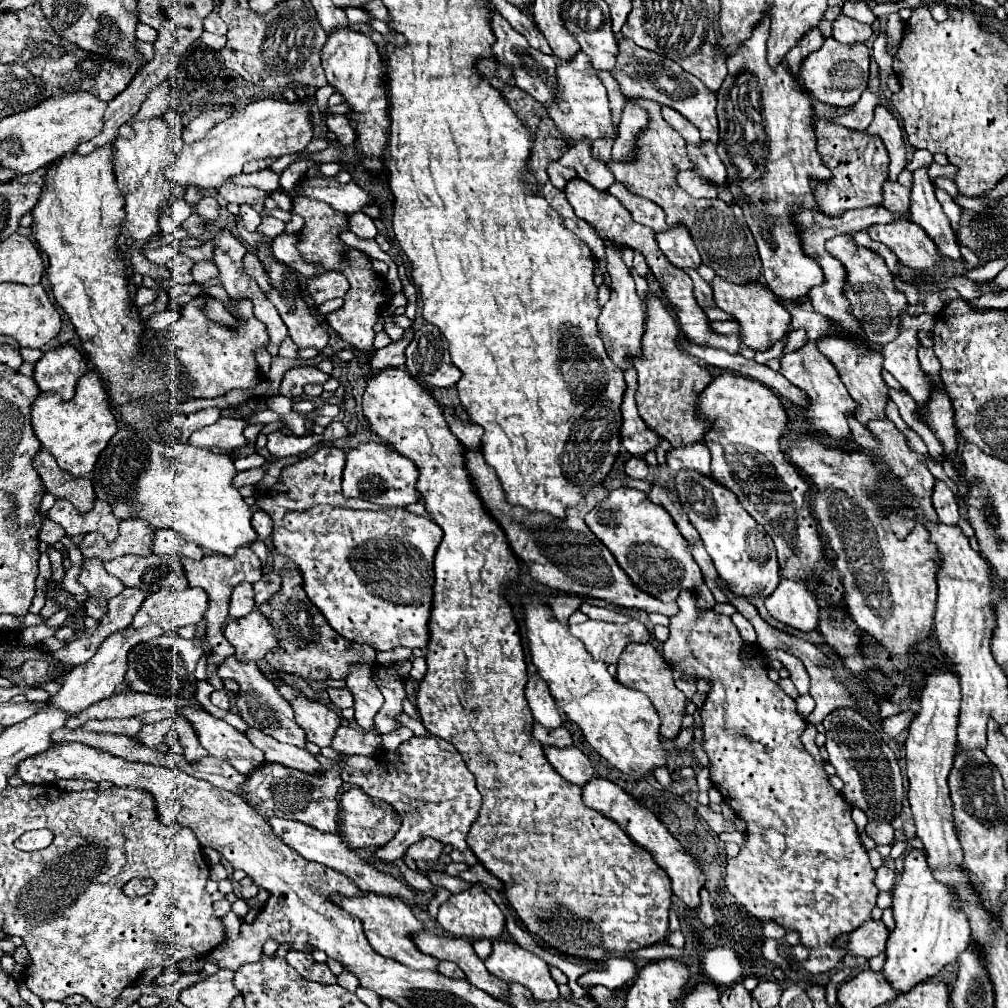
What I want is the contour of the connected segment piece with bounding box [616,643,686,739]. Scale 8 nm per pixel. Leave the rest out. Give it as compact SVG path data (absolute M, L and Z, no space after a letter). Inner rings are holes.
M632 643L630 647L626 647L620 655L618 661L618 673L616 679L630 689L638 689L642 693L646 693L650 697L650 701L654 703L660 719L662 719L662 727L660 727L660 735L666 739L674 739L682 727L682 719L686 715L686 697L680 689L676 689L674 679L672 679L672 671L666 665L664 657L650 645L650 643Z

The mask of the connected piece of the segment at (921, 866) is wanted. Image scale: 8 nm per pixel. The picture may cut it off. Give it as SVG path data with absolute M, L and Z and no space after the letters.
M910 849L906 853L904 871L892 891L892 899L896 927L888 937L882 975L896 993L906 993L958 959L970 945L970 925L954 891L934 879L924 851Z

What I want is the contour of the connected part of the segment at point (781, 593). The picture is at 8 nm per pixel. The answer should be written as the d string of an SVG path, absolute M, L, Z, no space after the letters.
M782 579L774 595L770 595L764 605L776 621L788 627L798 631L818 629L818 605L806 583Z

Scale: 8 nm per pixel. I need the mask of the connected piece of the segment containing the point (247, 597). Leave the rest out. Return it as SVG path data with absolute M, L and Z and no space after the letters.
M240 583L230 599L230 617L246 617L254 609L254 593L250 583Z

